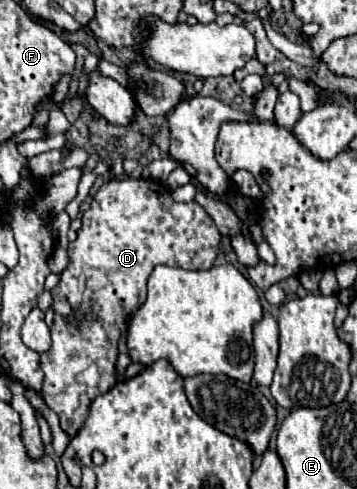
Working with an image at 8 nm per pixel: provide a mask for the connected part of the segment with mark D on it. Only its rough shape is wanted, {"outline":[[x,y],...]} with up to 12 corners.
{"outline":[[110,180],[52,288],[42,398],[76,434],[116,384],[154,266],[220,232],[154,180]]}

